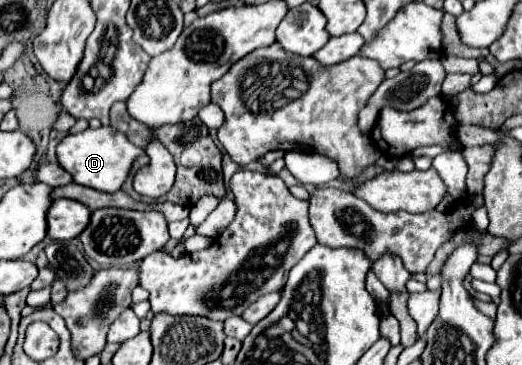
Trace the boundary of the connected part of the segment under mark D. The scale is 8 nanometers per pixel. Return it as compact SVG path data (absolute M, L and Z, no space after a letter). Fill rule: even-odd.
M101 126L97 130L87 128L77 134L67 134L57 144L57 160L65 170L69 170L69 174L73 176L73 182L99 192L109 192L109 194L121 188L133 160L141 154L143 154L141 148L137 148L133 142L127 140L125 134L113 130L111 126Z

